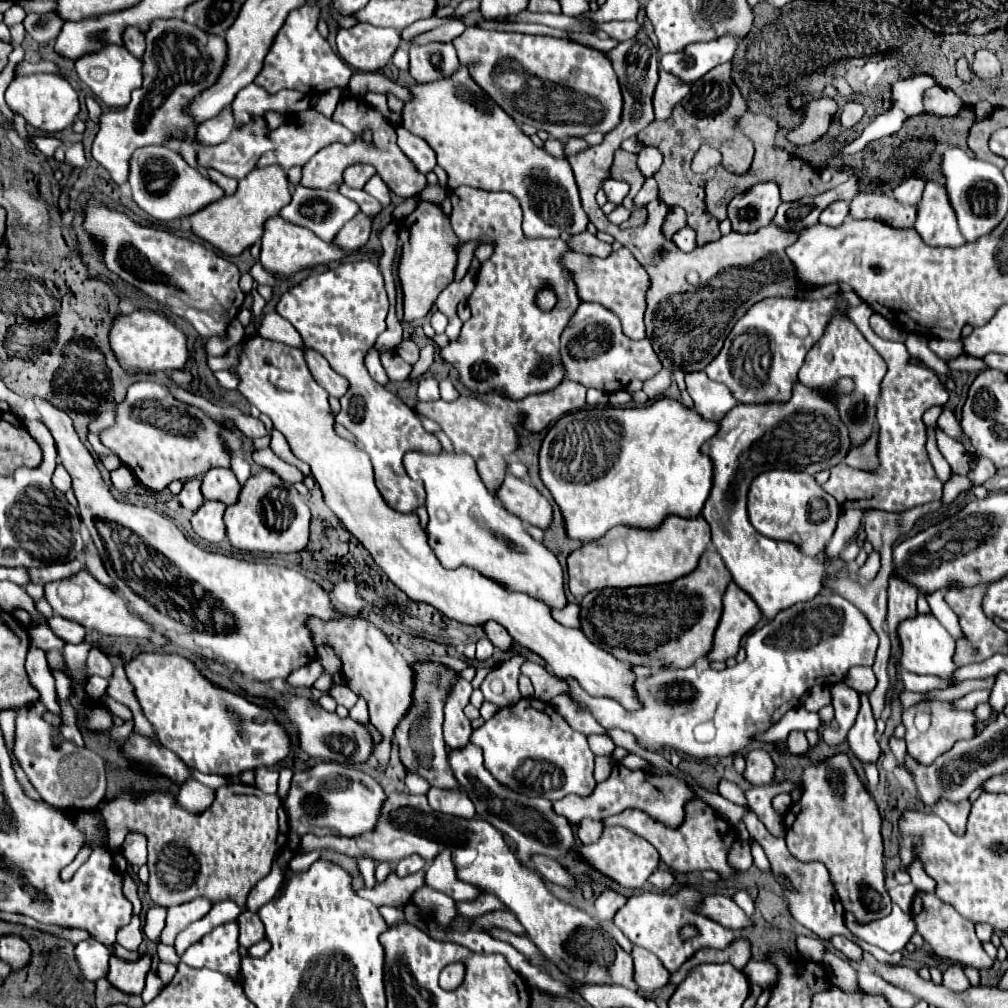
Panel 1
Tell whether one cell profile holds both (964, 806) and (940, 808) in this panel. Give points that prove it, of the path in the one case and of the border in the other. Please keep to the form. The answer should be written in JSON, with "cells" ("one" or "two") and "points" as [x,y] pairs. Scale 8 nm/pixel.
{"cells":"one","points":[[954,813]]}

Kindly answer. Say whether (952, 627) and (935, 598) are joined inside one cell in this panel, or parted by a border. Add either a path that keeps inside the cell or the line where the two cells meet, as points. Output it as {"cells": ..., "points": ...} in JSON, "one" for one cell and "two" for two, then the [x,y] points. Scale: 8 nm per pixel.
{"cells":"one","points":[[945,613]]}

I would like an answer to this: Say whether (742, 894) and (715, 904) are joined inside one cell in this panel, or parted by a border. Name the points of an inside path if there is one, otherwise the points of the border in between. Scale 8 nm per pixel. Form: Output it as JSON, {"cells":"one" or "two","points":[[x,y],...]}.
{"cells":"two","points":[[732,898],[733,901],[735,901],[735,903],[741,909],[743,909],[745,915],[747,915],[747,917],[751,917]]}

